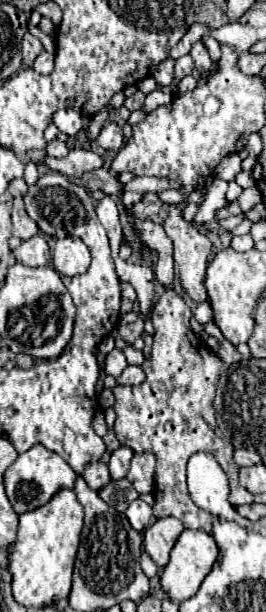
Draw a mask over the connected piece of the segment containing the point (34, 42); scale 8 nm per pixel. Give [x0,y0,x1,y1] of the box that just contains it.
[21,32,43,66]

